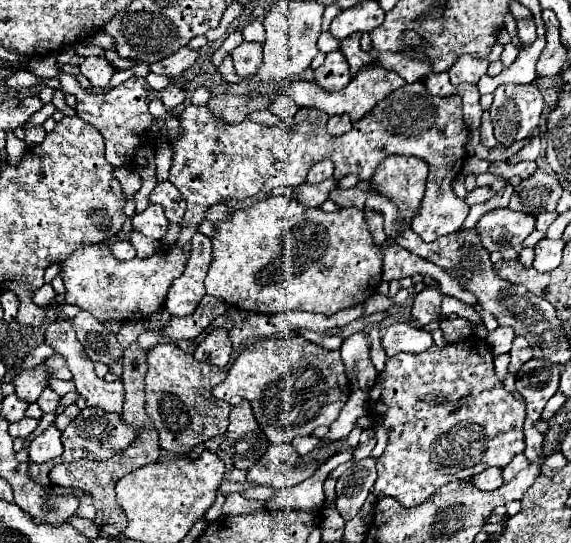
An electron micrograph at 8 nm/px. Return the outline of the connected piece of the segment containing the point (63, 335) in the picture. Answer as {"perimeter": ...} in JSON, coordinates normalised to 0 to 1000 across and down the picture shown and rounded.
{"perimeter":[[[95,589],[84,597],[81,604],[81,615],[77,615],[77,630],[88,634],[95,641],[98,652],[112,656],[126,692],[130,692],[130,707],[133,707],[133,722],[140,729],[151,733],[154,748],[172,748],[179,755],[189,755],[189,759],[214,759],[214,733],[217,733],[217,715],[214,715],[214,700],[203,700],[203,703],[186,703],[186,700],[175,700],[165,685],[165,667],[151,656],[144,634],[137,630],[133,622],[133,611],[126,608],[123,593],[119,589]]]}

